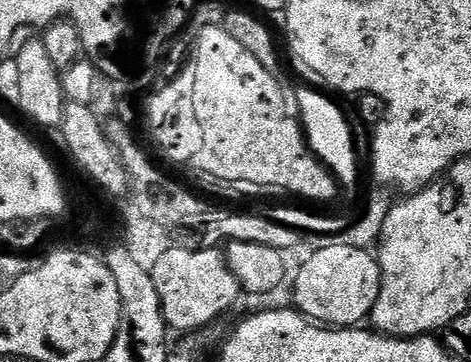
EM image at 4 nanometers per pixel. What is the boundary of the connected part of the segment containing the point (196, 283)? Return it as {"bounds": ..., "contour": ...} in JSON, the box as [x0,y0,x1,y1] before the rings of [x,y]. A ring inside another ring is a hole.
{"bounds":[151,245,242,332],"contour":[[[172,245],[159,258],[151,273],[162,301],[164,319],[173,332],[196,331],[214,322],[219,315],[226,314],[235,305],[236,298],[242,295],[240,283],[234,273],[230,273],[225,252],[215,247],[191,251],[182,245]]]}

